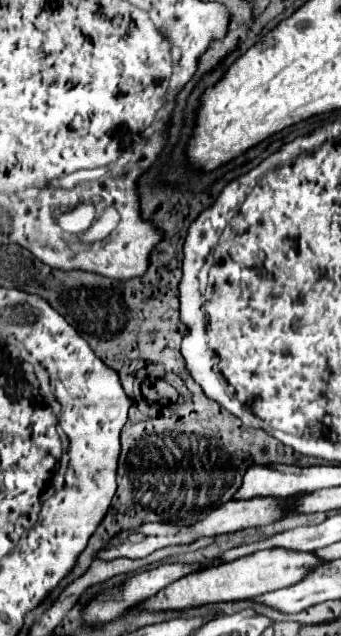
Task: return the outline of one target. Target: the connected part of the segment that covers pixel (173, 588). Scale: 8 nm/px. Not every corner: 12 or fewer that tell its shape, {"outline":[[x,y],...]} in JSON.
{"outline":[[268,548],[184,576],[150,610],[256,598],[324,562]]}

